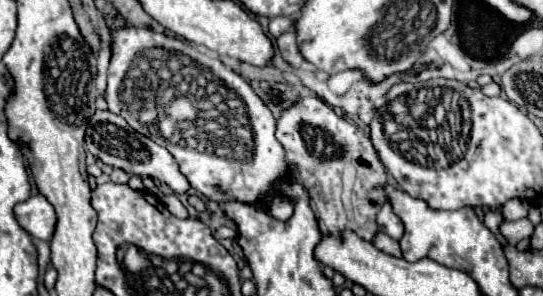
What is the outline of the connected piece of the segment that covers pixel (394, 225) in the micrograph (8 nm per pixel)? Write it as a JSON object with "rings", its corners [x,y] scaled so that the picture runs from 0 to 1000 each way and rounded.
{"rings":[[[715,672],[707,679],[700,720],[696,720],[696,760],[700,760],[700,780],[718,794],[722,807],[737,807],[740,787],[744,787],[744,760],[740,747],[729,733],[729,720],[722,720],[722,693],[715,693]]]}

